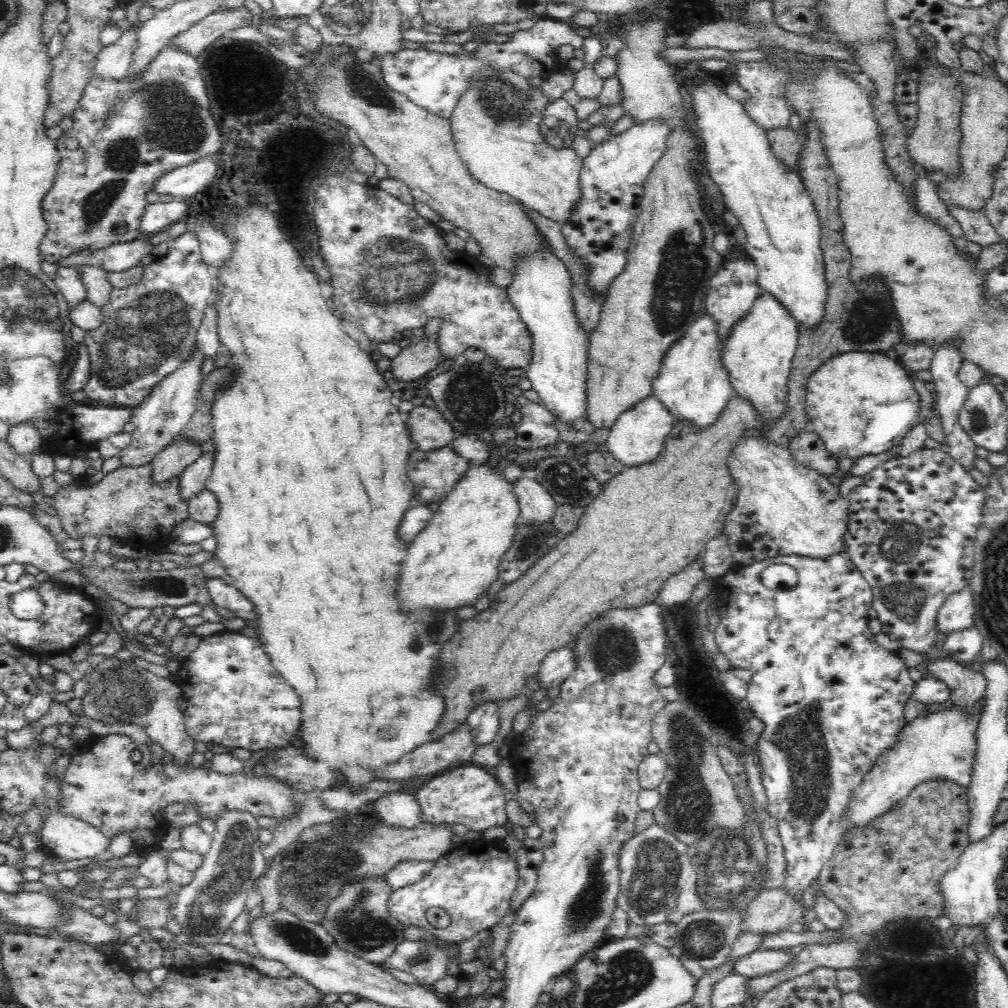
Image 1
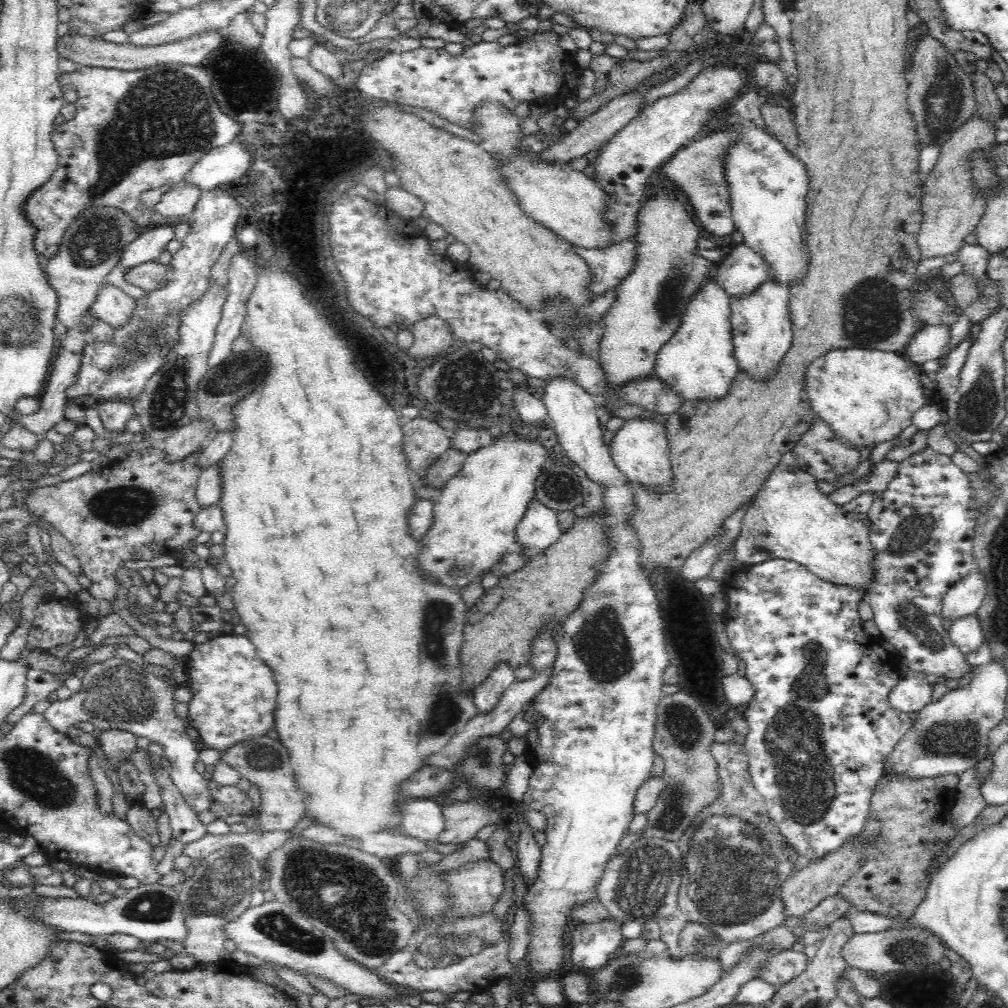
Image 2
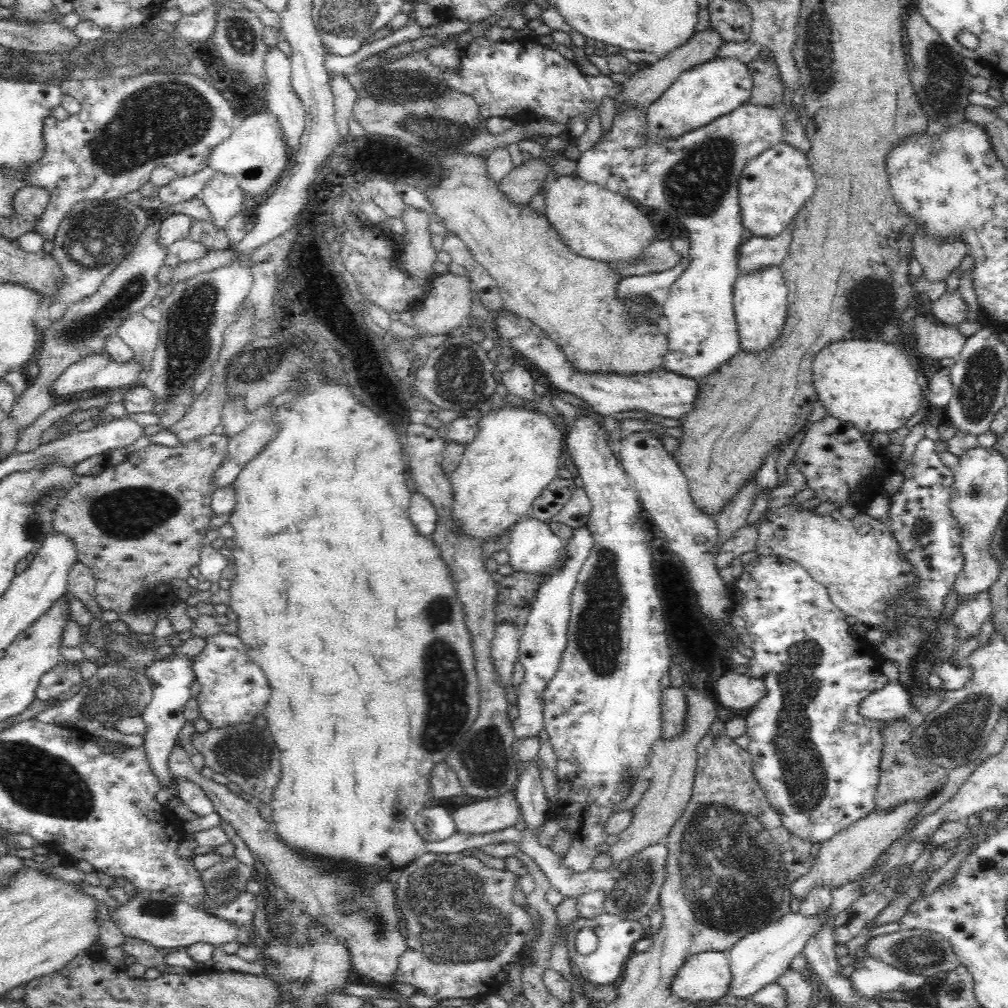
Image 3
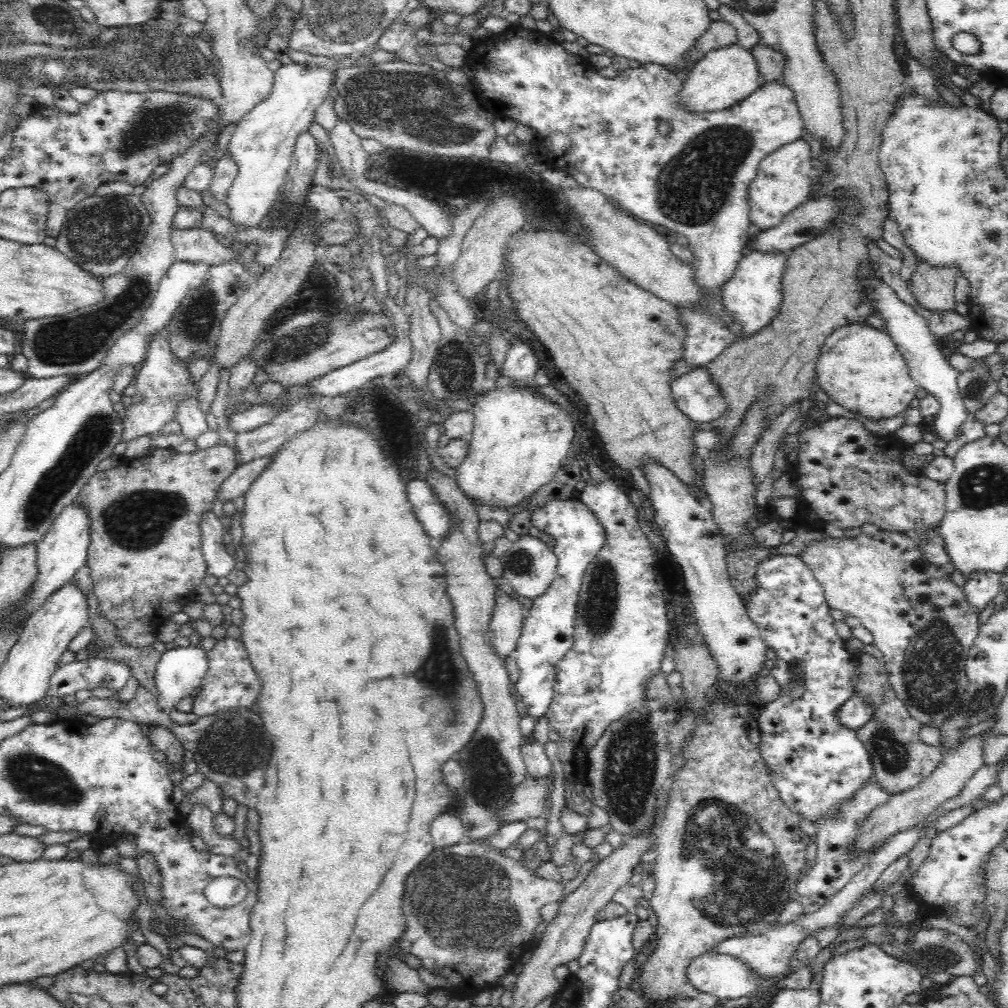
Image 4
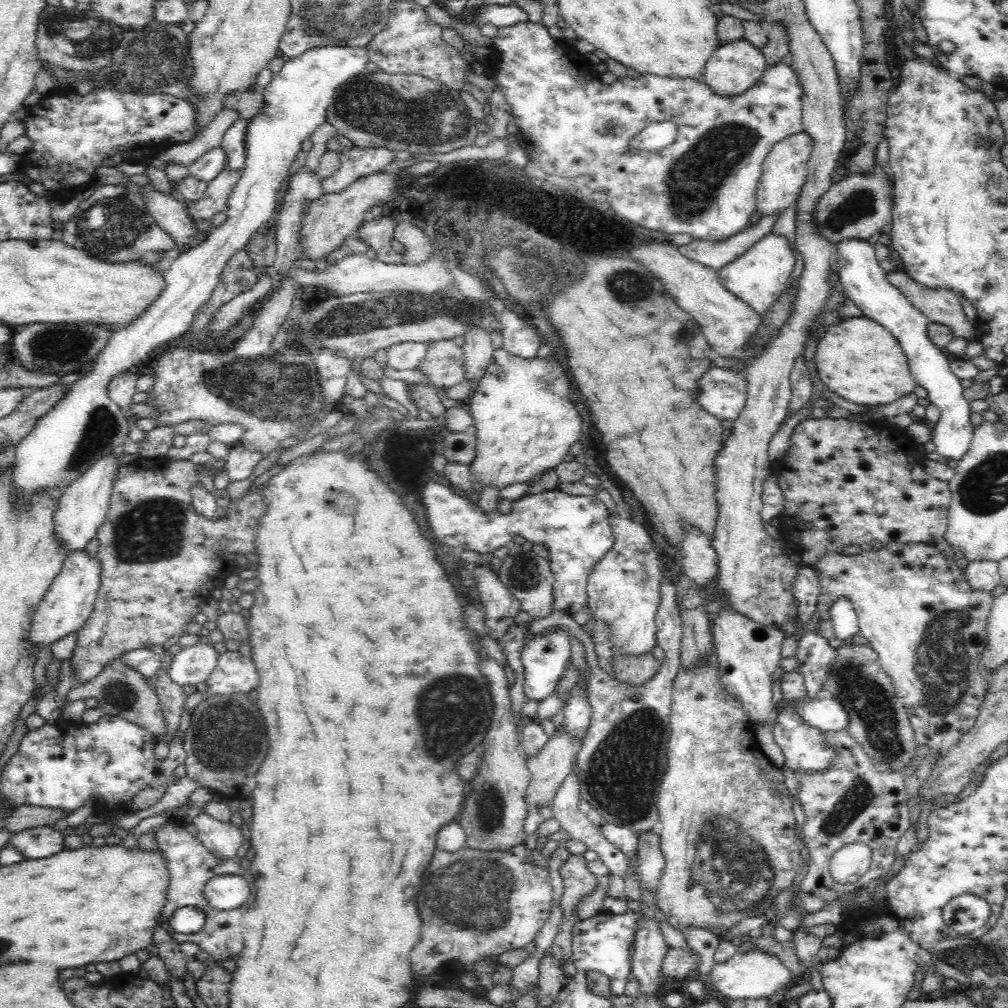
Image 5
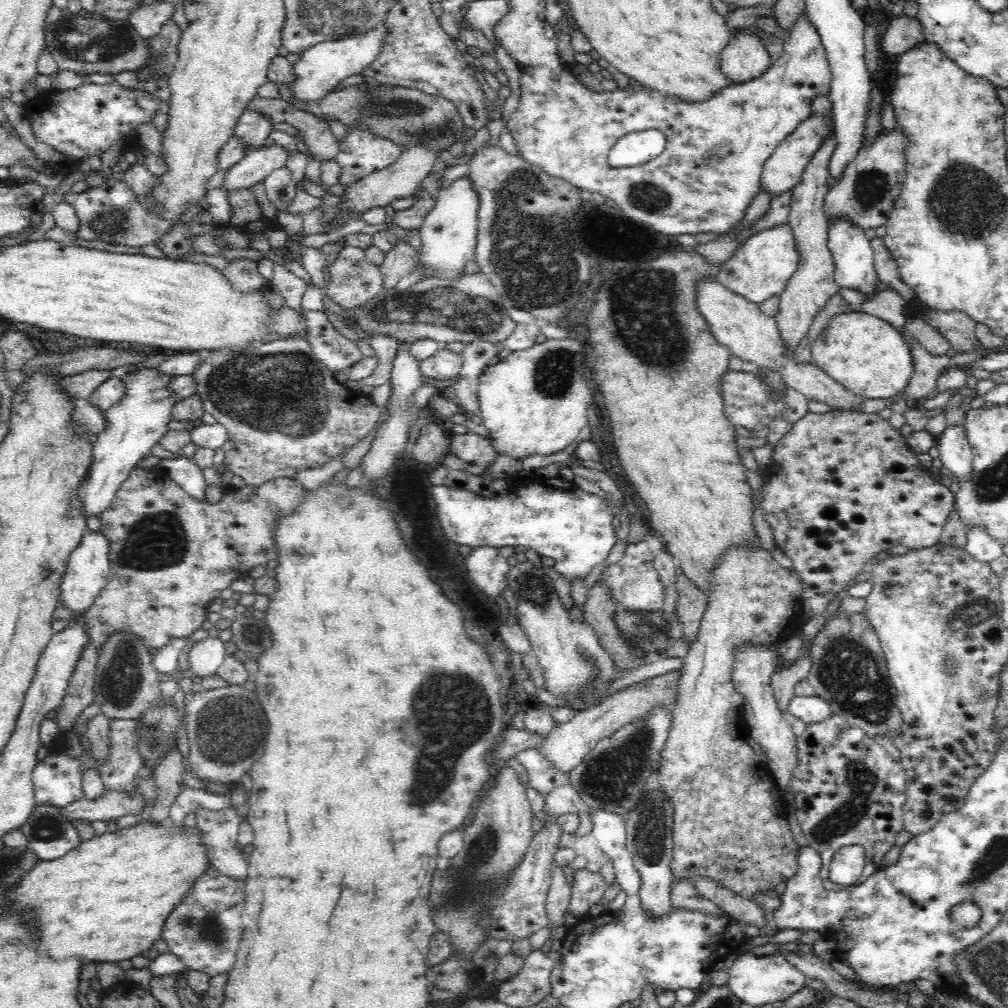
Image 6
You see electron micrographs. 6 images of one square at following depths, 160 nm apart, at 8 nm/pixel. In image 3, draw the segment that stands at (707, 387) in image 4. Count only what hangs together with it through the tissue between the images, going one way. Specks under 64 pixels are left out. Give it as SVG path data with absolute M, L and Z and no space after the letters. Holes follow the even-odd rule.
M504 314L498 318L496 330L504 338L504 346L512 348L516 354L524 356L534 368L542 370L548 380L562 390L578 396L598 414L606 416L626 410L645 410L666 418L682 418L693 409L699 393L698 380L680 377L675 373L656 370L652 374L581 374L567 362L564 351L558 349L553 340L527 318Z

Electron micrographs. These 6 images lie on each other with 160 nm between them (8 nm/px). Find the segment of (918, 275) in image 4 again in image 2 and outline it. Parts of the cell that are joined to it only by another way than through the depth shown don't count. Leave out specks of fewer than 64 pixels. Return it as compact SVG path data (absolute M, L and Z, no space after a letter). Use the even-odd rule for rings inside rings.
M974 114L968 122L965 122L950 138L944 142L940 149L940 156L934 165L934 168L923 178L923 193L921 196L921 211L923 221L917 236L917 245L922 258L936 258L943 256L956 255L965 243L964 239L969 234L974 234L977 224L981 221L984 210L987 206L984 197L974 197L972 189L970 189L970 171L966 169L968 164L968 156L978 150L978 148L986 148L992 140L994 140L996 127L994 123L988 123L984 119L980 119Z

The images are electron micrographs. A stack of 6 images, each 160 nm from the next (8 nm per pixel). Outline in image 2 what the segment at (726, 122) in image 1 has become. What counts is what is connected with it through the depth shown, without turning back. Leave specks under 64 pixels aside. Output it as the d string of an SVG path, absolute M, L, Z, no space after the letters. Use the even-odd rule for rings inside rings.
M734 114L722 116L720 126L738 124L744 140L734 142L725 156L725 179L729 185L732 218L745 242L769 264L769 277L789 285L800 280L808 268L808 253L802 238L806 234L806 198L809 178L805 164L773 135L756 128L751 121Z

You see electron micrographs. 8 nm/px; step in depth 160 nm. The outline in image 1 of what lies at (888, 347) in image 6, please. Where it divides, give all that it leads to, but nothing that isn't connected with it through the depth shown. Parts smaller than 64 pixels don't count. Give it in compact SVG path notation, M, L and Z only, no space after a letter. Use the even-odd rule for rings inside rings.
M854 351L836 355L836 357L832 357L826 361L824 365L820 366L808 378L806 382L806 394L804 395L807 418L809 422L812 422L814 425L814 432L816 432L819 438L824 442L827 452L838 455L840 458L845 456L846 458L858 459L860 456L866 456L866 454L872 454L872 456L874 456L874 454L880 454L880 452L889 450L900 443L911 428L918 424L918 412L920 412L921 400L919 398L919 392L915 389L914 382L911 380L913 373L908 372L897 359L896 355L891 353L884 354Z

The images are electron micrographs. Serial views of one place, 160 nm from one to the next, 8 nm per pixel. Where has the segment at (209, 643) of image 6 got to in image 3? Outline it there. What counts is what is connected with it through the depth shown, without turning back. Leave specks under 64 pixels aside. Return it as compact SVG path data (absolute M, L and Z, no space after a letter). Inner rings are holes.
M174 653L165 658L158 658L146 670L145 675L152 685L152 698L142 712L142 718L146 723L146 733L143 736L143 747L147 750L152 773L160 780L162 790L172 787L170 771L168 771L168 756L172 746L176 744L176 738L180 729L185 726L187 720L182 715L184 705L190 700L190 688L194 684L195 672L193 659L183 653Z

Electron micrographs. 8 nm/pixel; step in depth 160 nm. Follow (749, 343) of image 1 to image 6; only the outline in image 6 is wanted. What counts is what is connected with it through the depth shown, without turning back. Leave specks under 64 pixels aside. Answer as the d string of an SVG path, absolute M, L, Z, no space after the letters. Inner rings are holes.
M784 222L749 236L734 254L721 264L717 281L728 290L759 305L772 296L784 293L785 284L798 268L799 252L791 226Z

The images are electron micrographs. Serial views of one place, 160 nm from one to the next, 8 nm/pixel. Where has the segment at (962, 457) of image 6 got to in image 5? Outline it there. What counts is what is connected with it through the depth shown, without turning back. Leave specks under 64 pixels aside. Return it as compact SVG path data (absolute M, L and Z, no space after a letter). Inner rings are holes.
M844 238L834 244L834 275L842 287L842 292L862 311L863 316L871 318L890 331L894 339L900 343L903 353L908 358L910 373L914 381L920 384L920 389L928 391L930 402L935 404L941 412L939 421L934 426L931 440L936 445L935 452L948 460L958 462L970 447L973 438L973 425L970 421L971 410L968 401L962 398L961 380L950 371L948 358L940 352L937 346L927 336L927 320L920 310L914 308L898 290L893 287L886 278L878 260L874 256L874 247L868 241L857 238Z

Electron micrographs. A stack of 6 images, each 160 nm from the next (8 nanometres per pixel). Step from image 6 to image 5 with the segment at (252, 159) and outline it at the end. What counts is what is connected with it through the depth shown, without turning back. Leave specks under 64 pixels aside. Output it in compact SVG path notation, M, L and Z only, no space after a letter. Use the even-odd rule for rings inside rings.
M226 169L217 174L214 180L209 182L204 198L197 200L190 208L185 207L187 214L194 218L211 221L215 214L224 213L231 190L241 177L242 169Z

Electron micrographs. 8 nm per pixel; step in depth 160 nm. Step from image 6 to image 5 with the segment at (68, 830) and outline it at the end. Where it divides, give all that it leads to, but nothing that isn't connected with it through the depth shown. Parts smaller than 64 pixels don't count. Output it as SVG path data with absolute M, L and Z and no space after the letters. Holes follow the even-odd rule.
M36 826L13 835L10 843L26 859L51 858L54 854L66 849L62 830L58 830L54 826Z

